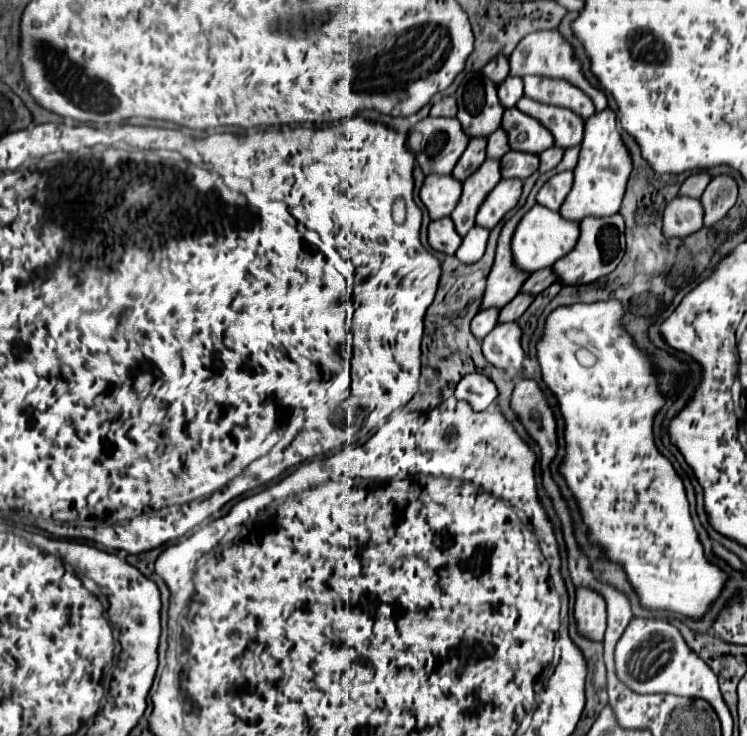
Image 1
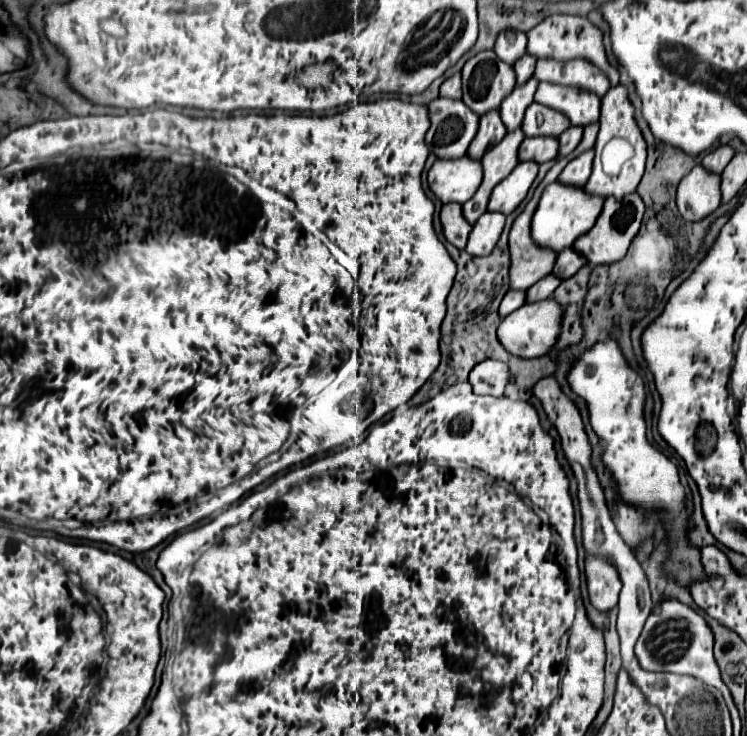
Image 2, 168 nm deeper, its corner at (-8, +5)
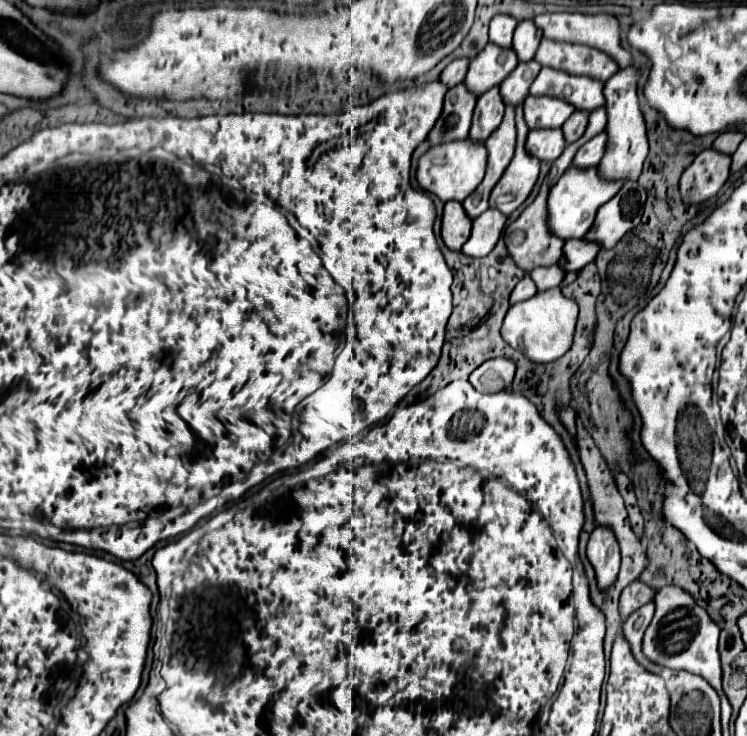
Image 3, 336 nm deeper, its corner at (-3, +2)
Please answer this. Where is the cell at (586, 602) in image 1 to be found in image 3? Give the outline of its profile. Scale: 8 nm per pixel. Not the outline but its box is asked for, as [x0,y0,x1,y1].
[587,527,619,589]

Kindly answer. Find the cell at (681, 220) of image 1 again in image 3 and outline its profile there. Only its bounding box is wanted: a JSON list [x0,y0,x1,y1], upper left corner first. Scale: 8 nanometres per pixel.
[679,149,731,205]

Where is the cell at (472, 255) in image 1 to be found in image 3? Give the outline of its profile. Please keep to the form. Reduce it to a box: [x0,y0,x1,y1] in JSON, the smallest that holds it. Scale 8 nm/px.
[463,209,505,257]

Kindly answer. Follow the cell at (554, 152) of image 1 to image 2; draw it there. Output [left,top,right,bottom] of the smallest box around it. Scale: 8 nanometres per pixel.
[558,126,584,158]

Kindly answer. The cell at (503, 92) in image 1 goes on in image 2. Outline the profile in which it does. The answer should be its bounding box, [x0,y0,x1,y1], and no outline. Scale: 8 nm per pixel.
[514,54,536,84]

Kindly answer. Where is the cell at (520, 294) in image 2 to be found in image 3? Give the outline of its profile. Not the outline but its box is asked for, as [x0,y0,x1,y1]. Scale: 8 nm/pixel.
[509,275,537,305]

